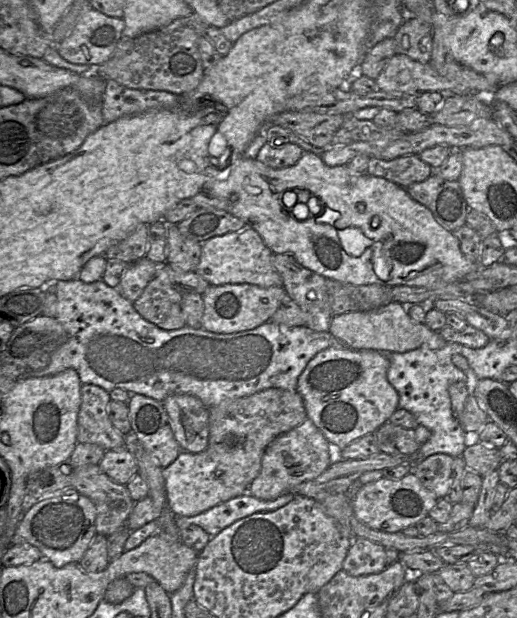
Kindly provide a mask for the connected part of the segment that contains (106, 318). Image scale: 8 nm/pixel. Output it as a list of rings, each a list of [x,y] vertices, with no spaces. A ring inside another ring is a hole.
[[[75,278],[56,284],[56,319],[66,330],[68,340],[51,354],[46,368],[29,371],[19,379],[53,376],[73,368],[82,384],[94,384],[109,392],[122,388],[131,394],[142,394],[158,401],[174,394],[188,394],[198,397],[207,408],[211,408],[223,400],[246,397],[268,388],[295,391],[300,374],[319,351],[330,346],[345,346],[329,331],[317,332],[306,326],[287,326],[271,321],[251,330],[230,334],[188,325],[176,330],[164,330],[145,320],[134,304],[120,293],[119,287],[110,287],[103,279],[85,283]]]

